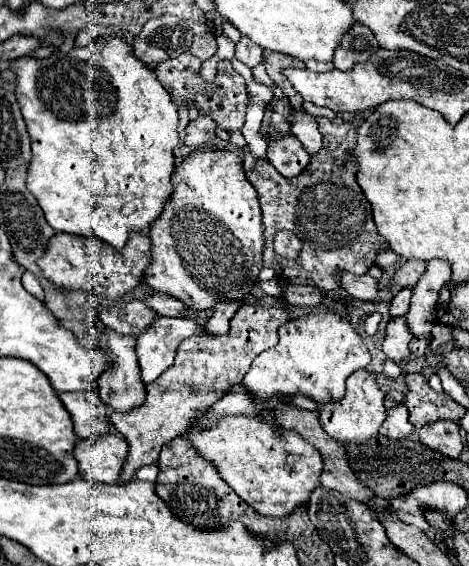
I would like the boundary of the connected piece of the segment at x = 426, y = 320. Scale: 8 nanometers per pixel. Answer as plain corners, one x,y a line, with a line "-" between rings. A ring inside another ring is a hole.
430,260
424,276
414,288
412,304
406,314
406,324
412,328
414,336
426,336
432,330
432,304
436,304
436,296
440,288
450,282
452,268
446,260

